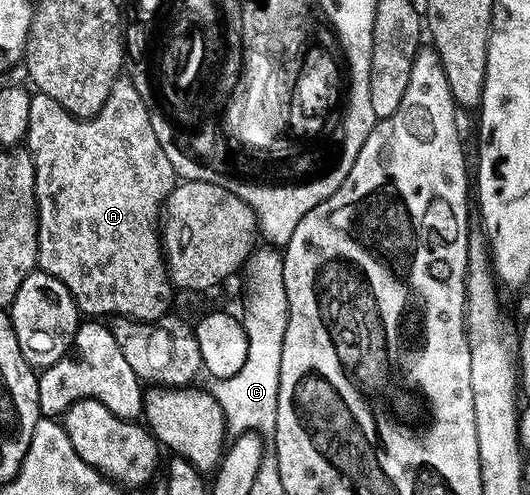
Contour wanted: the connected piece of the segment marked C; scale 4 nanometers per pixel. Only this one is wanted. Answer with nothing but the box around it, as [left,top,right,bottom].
[211,248,289,435]

